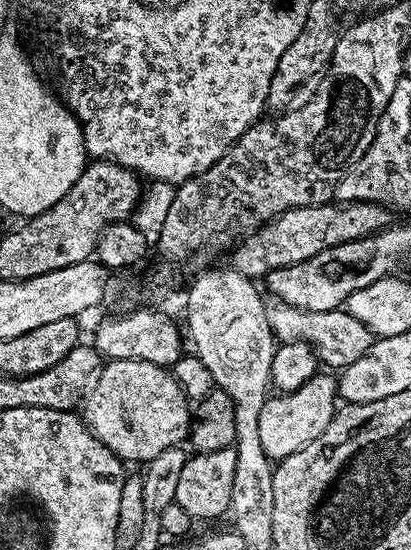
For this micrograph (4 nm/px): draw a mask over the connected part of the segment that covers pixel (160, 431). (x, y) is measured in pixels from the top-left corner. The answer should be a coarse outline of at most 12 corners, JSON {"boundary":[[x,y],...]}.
{"boundary":[[110,360],[82,401],[125,462],[177,447],[190,401],[169,369]]}

